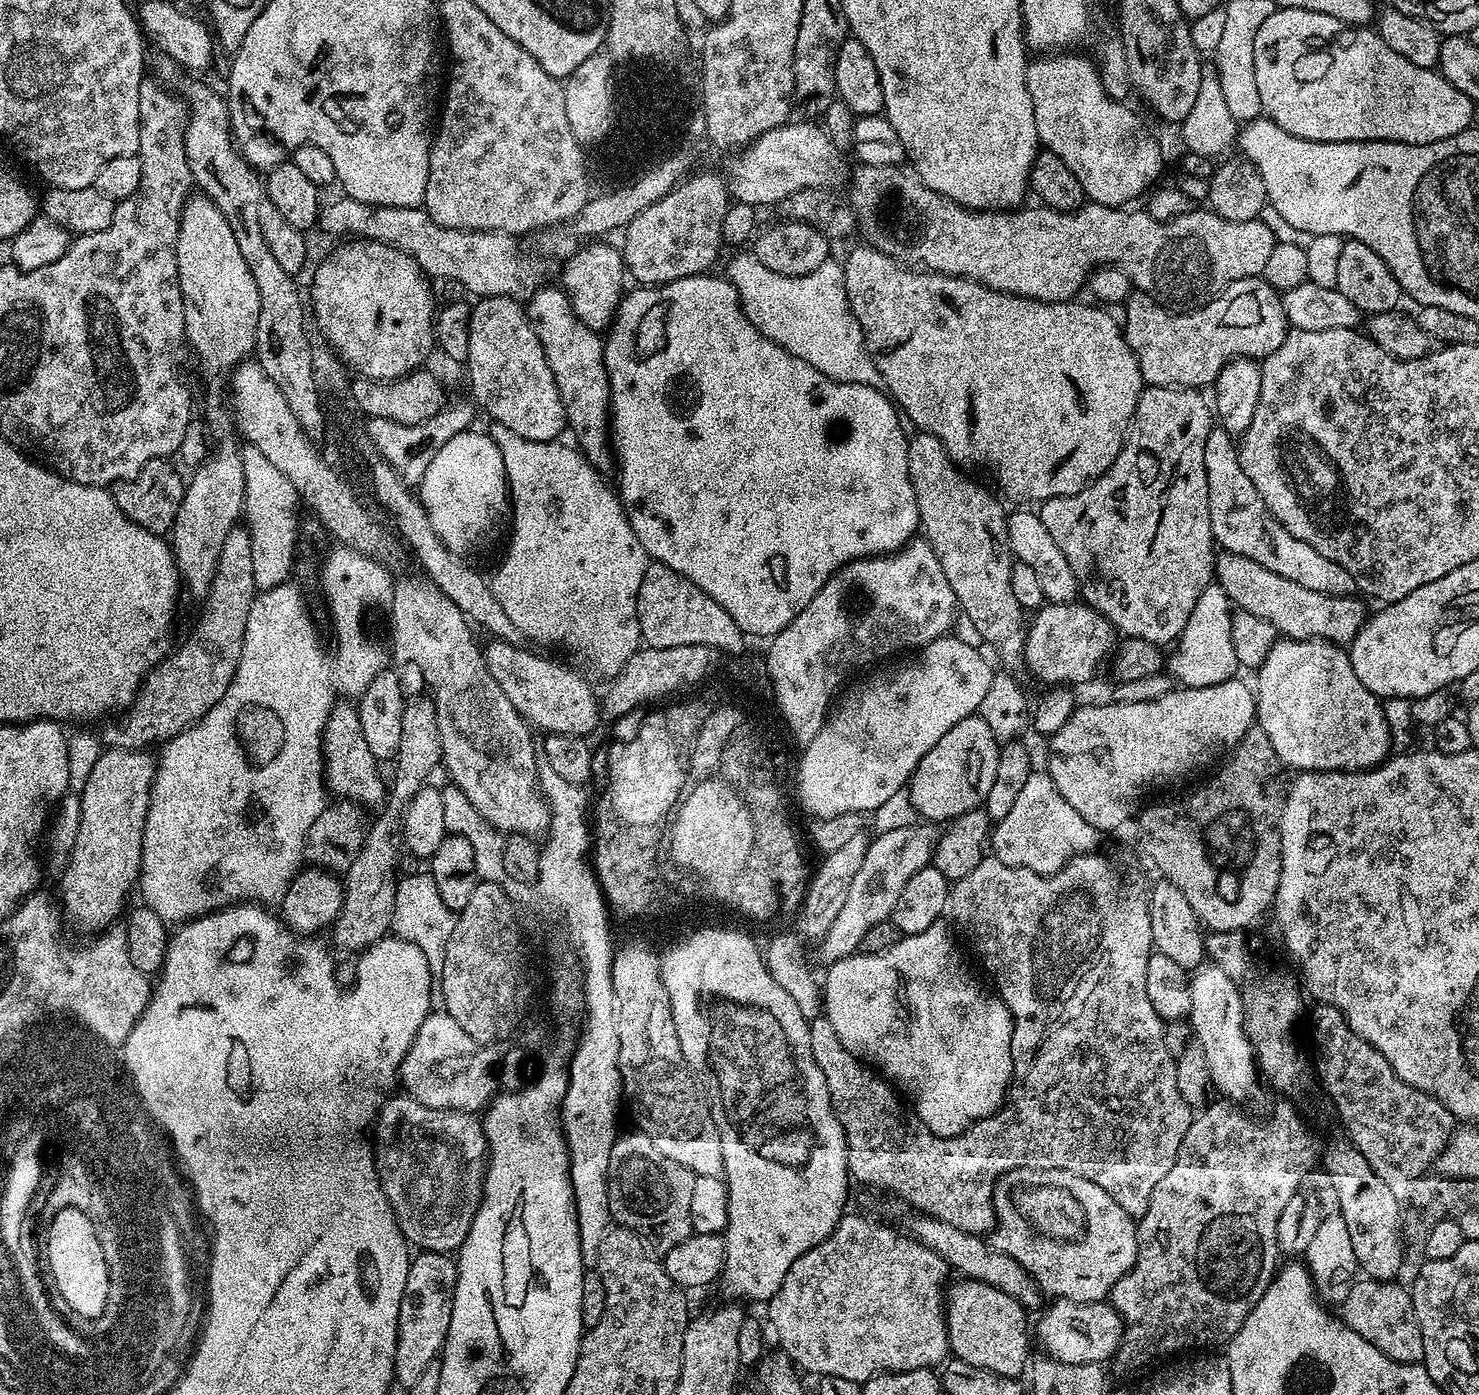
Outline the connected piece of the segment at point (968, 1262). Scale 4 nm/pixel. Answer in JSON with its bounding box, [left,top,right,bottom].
[911,1214,1041,1309]

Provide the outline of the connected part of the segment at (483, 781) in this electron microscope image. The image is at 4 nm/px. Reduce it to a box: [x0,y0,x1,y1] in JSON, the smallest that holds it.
[399,615,550,838]

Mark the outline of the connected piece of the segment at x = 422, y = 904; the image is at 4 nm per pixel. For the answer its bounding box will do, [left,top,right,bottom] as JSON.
[391,873,456,1012]

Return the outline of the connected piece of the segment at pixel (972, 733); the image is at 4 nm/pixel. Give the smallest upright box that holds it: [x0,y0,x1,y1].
[906,714,1001,822]

